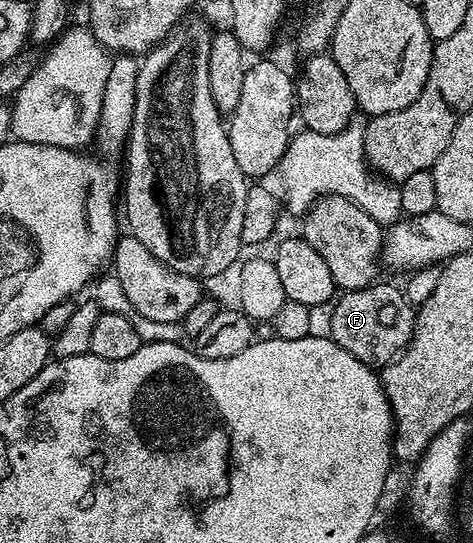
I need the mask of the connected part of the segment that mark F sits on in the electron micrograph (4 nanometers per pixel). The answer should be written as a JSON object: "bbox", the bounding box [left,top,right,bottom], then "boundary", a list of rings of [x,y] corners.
{"bbox":[330,284,416,368],"boundary":[[[373,284],[361,290],[345,290],[332,302],[334,317],[330,324],[332,341],[350,352],[362,364],[383,368],[394,358],[400,357],[401,350],[412,339],[416,323],[416,310],[398,285],[380,286]]]}

